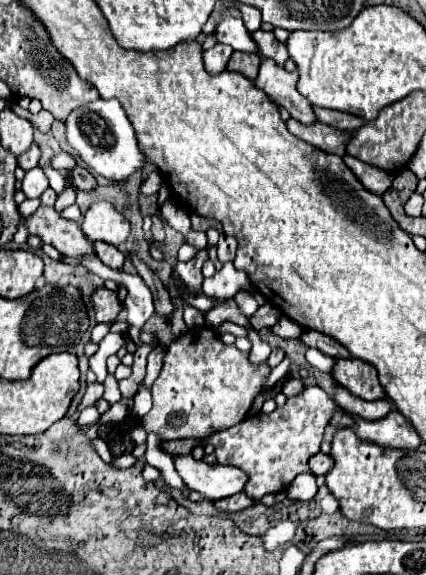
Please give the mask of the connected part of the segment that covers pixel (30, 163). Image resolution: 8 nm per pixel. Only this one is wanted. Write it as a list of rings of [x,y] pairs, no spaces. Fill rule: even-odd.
[[[32,144],[26,154],[18,156],[18,166],[24,170],[30,170],[30,168],[38,166],[38,160],[40,160],[40,148],[38,148],[38,144]]]

